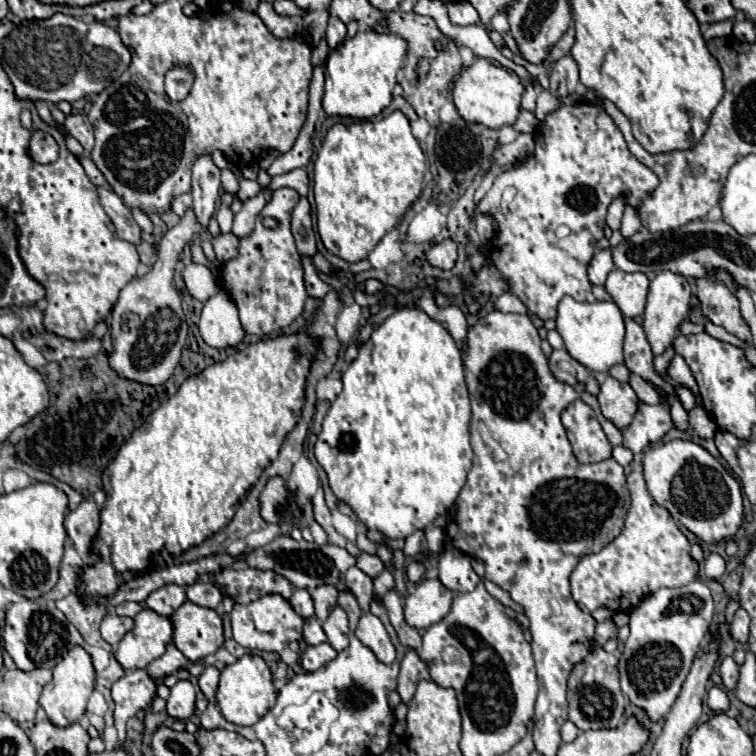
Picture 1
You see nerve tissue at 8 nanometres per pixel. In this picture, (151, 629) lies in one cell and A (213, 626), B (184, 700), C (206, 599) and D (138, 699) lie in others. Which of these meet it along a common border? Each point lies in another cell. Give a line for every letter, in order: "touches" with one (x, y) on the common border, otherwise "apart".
A: touches (172, 629)
B: apart
C: apart
D: touches (135, 669)

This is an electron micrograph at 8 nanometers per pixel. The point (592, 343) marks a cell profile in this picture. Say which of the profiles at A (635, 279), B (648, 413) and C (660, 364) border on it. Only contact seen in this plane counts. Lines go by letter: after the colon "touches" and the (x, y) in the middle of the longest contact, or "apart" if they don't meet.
A: touches (619, 308)
B: apart
C: apart

